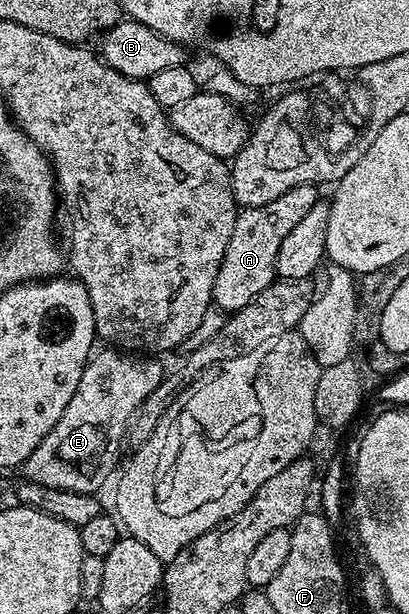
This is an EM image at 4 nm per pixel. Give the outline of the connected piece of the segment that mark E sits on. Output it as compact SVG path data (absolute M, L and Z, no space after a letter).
M104 348L104 353L96 352L88 361L85 371L81 375L81 383L77 383L77 391L73 391L73 399L69 399L69 407L65 407L65 415L41 439L41 443L29 455L29 459L23 462L21 472L26 480L33 484L41 484L47 488L63 489L65 492L98 494L99 488L107 481L107 476L120 464L119 452L125 449L127 425L131 417L153 395L157 383L161 383L165 366L162 360L151 355L132 355L127 351L116 351L114 348Z

